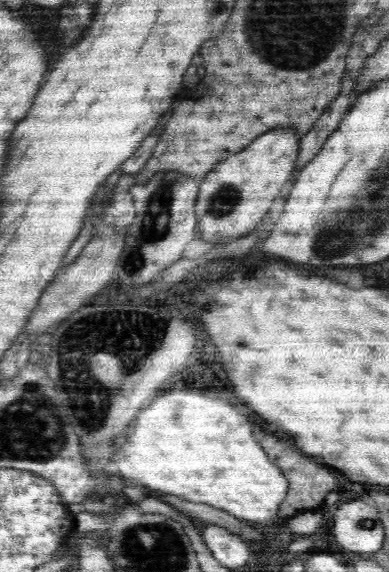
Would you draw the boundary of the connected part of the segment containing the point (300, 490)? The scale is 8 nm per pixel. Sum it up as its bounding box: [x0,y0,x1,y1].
[260,436,336,522]

